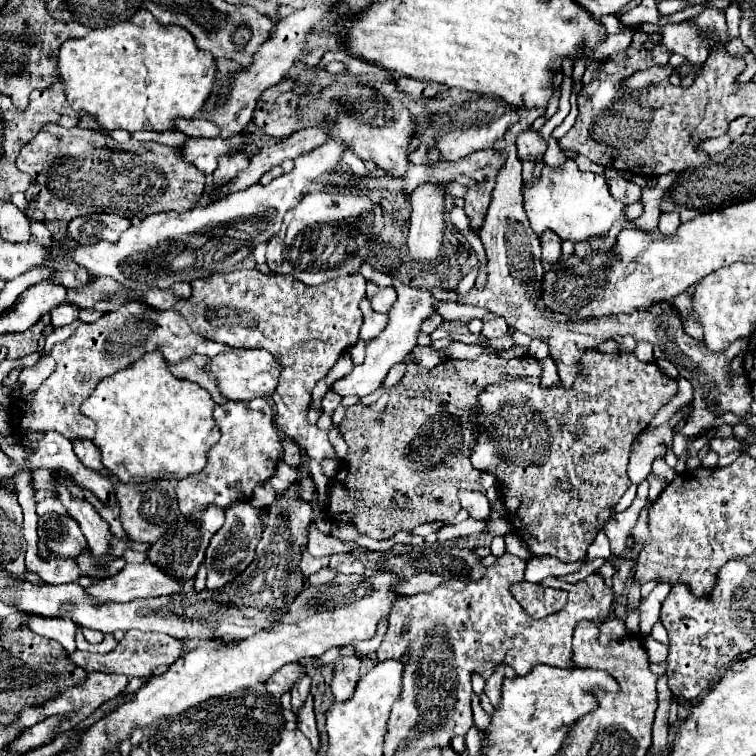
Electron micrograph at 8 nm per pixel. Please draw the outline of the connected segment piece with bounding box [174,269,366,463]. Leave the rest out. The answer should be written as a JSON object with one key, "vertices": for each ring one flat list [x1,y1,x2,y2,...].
{"vertices":[[242,269,196,279,192,283,192,295,180,299,174,309,186,317,192,331,204,339,238,349,266,349,280,361,282,371,272,395,276,411,274,423,284,435,304,447,314,461,322,463,324,457,334,457,336,453,328,443,326,431,320,431,316,425,306,425,308,403,314,385,326,377,338,357,358,341,362,325,358,303,364,295,366,281,362,275,346,275,308,287,292,275]]}

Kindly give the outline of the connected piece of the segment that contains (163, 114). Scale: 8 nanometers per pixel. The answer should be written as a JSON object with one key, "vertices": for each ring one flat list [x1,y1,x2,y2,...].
{"vertices":[[140,9,128,21,112,27,94,29,82,39,70,39,60,45,58,77,64,83,64,93,74,111,84,111,104,129,124,131,172,131,176,117,194,117,206,103,216,67,214,57,200,51,194,37,182,27,164,27,156,23,150,11]]}

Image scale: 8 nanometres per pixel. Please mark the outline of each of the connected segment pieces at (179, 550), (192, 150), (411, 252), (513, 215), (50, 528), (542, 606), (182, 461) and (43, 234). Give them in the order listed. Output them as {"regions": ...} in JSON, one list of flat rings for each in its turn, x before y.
{"regions":[[[210,503,200,515,180,515,176,519,176,523,172,523,172,527,166,531,164,539,158,539,156,543,150,545,146,559,150,559,150,563,156,563,162,571,168,571,168,575,176,575,178,579,192,579,198,573,200,563,204,561,204,551,212,539,212,535,222,527,224,523,224,509,216,507,214,503]],[[242,133,234,135,230,141,220,141,218,137,214,139,188,139,180,145,184,161,190,161,198,167,198,171,212,175,216,169,218,155,222,153,232,153,232,151,242,151,242,145,246,143,246,137]],[[420,185,412,195,410,195,410,203,412,203,412,215,410,215,410,231,408,231,408,257,416,263,420,263,422,267,430,267,432,261,440,255,442,249,442,239,444,239,444,195,440,193,444,189,444,185]],[[516,107,516,111,520,111,520,121,514,123,512,127,508,127,508,135,504,135,504,139,500,139,500,143,496,145,496,149,506,151,508,157,506,157,506,167,498,173,496,187,492,193,492,203,490,203,484,227,480,229,480,239,482,239,482,245,486,249,486,259,488,259,486,285,484,285,484,289,472,287,466,295,456,295,456,291,431,288,429,290,433,297,437,301,444,302,460,299,462,303,484,307,484,309,492,311,494,315,504,317,512,329,526,333,532,339,542,339,544,343,548,343,550,357,554,359,554,363,558,367,558,375,560,375,564,387,566,385,572,387,574,377,576,377,576,369,578,369,578,361,586,351,586,349,580,349,576,345,576,341,606,341,608,337,614,337,614,335,632,335,636,341,644,339,644,341,654,345,656,359,668,359,674,367,678,367,680,377,684,377,692,383,692,389,694,389,692,417,688,419,690,423,686,423,682,429,678,429,678,433,688,433,688,427,706,427,706,425,714,423,716,417,726,413,726,411,744,419,750,411,752,391,750,391,744,375,734,375,732,381,728,381,726,369,728,369,728,363,732,361,734,355,740,355,742,351,746,351,748,339,740,339,740,341,732,343,728,349,724,349,720,355,716,355,716,353,708,351,704,343,698,343,696,339,686,335,684,327,680,325,678,313,672,311,670,303,658,303,650,309,644,309,644,311,638,311,632,315,612,315,612,317,600,317,600,319,560,317,560,315,554,315,548,309,544,309,540,293,538,293,542,289,540,283,542,283,542,275,544,275,544,269,540,263,540,241,538,241,538,235,532,231,532,227,524,215,524,209,522,209,522,165,520,165,520,159,516,155,516,137,518,137,518,133,528,129,546,111,528,111,526,107]],[[48,513,48,515,42,515,38,521,42,521,42,525,44,525,44,529,38,535,52,549,52,557,58,557,58,555,74,557,74,555,80,555,80,551,86,549,86,539,84,539,84,535,80,531,80,525,72,517,62,517,58,513]],[[527,581,513,584,510,591,514,599,524,607,524,611,534,619,559,611,568,599,568,594,564,590,546,588,539,583]],[[154,351,130,367,104,377,96,391,84,401,82,413,96,423,94,445,100,449,102,465,122,483,142,483,152,479,184,479,198,473,206,465,206,451,220,439,220,431,212,419,214,401,200,385,172,377,166,359]],[[32,221,30,225,30,231,32,231,32,239,34,243,44,243,44,247,52,247,52,237,50,237,50,229,40,223,40,221]]]}

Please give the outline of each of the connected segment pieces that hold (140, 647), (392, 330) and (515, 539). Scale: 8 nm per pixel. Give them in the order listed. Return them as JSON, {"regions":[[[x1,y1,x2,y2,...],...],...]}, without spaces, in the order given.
{"regions":[[[126,631,124,639,118,643,118,647,112,653,106,655,94,655,84,651,68,653,68,659,76,663,76,667,82,667,86,673,102,671,102,673,122,673,126,677,140,677,150,679,152,671,158,665,172,665,184,651,180,649,180,641,172,639,164,633,142,633,142,631]],[[392,277,392,281,394,281,396,293,398,293,398,301,388,311,388,323,386,323,384,331,378,337,374,337,372,341,366,343,366,361,362,365,354,367,352,373,348,373,344,379,340,379,340,381,336,381,332,385,332,391,336,395,340,395,340,397,346,395,346,385,352,385,352,395,356,395,356,397,366,397,366,395,374,393,382,385,388,369,392,365,404,361,404,355,408,355,416,347,416,335,420,333,420,323,424,319,428,319,430,315,434,315,432,305,436,301,432,299,430,291,412,289,412,287,404,285,400,279,396,279,396,277]],[[506,533,506,535,504,535,504,543,506,543,506,551,508,551,508,553,514,553,514,555,526,559,526,561,530,559,530,553,528,553,526,545,522,543,522,539,520,539,516,533]]]}

